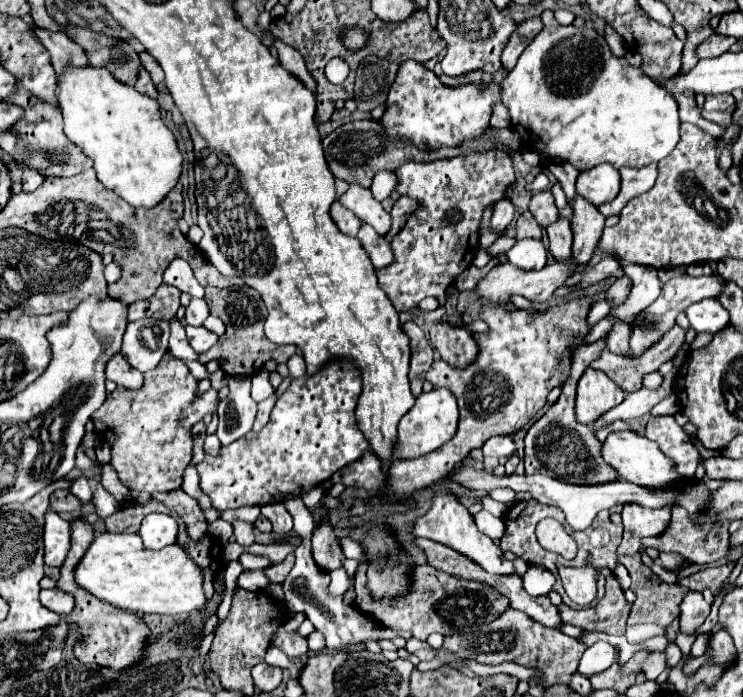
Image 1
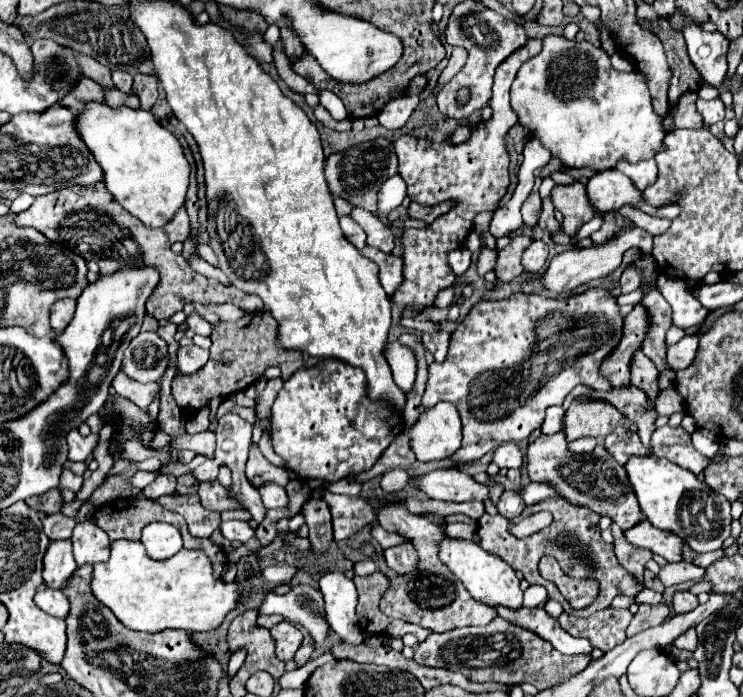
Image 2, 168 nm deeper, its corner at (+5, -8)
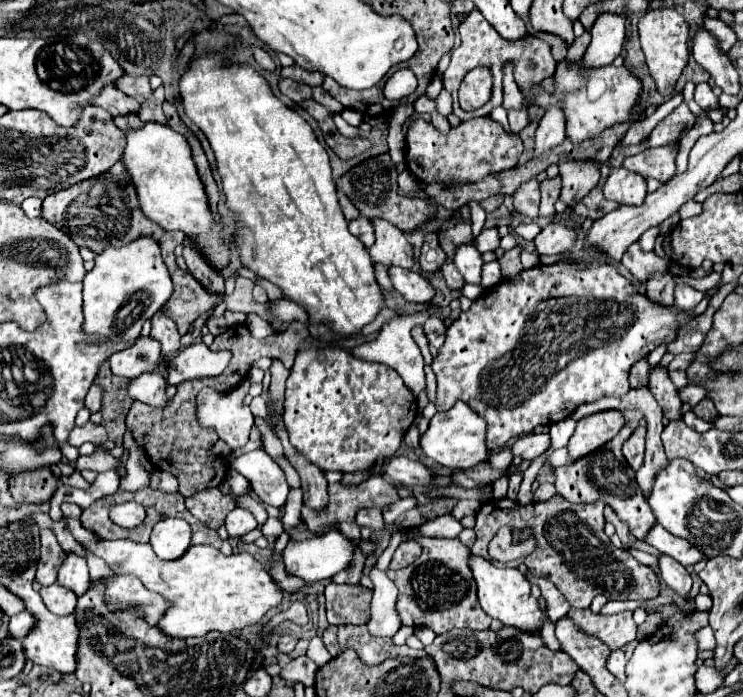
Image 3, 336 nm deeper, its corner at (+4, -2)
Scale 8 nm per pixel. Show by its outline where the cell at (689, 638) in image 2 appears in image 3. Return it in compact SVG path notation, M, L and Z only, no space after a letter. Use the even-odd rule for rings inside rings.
M705 626L703 630L699 630L697 634L699 638L699 650L715 650L715 636L713 636L713 630L709 626Z

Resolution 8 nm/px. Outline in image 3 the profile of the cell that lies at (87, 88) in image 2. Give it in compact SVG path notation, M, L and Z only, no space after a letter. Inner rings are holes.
M113 84L105 86L93 104L105 108L111 116L123 116L123 114L133 114L133 112L137 114L141 108L137 100L133 100L131 96L117 90Z

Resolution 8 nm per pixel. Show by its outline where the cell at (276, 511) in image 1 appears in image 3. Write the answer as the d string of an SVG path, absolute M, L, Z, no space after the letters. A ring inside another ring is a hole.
M245 380L239 386L219 393L211 387L204 387L197 394L197 420L205 428L213 428L231 450L247 444L253 414L243 402L251 383Z

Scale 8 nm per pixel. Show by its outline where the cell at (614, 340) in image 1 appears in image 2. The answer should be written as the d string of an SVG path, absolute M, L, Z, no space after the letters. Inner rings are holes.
M636 350L632 356L632 362L630 362L630 382L634 386L642 388L650 396L650 400L654 400L658 394L656 378L658 378L658 370L652 364L652 360L646 358L642 350Z

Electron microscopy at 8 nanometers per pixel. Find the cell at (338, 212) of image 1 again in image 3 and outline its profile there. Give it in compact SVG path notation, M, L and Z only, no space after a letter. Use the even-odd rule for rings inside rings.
M367 218L351 220L349 230L351 230L353 236L357 236L365 244L365 248L371 248L375 244L375 230L373 230L371 220L367 220Z

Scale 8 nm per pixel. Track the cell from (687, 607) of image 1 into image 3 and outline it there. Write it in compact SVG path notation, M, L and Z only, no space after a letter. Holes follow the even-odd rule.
M661 554L657 558L657 562L659 562L661 578L667 582L667 586L671 590L675 590L677 594L687 596L689 590L691 590L691 576L689 576L689 572L679 562L671 560L667 554Z

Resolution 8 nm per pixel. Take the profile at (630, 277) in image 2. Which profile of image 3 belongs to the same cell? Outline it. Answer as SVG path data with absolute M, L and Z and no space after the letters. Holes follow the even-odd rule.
M639 242L631 244L623 258L621 258L621 264L627 266L633 274L633 278L637 278L639 282L647 282L649 274L653 274L655 270L667 270L667 260L665 258L659 258L655 252L643 252Z

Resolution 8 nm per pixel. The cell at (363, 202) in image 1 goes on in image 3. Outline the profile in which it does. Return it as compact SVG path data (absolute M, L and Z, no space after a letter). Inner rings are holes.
M381 218L373 220L375 226L375 246L369 250L373 264L383 264L385 268L401 266L411 270L415 266L413 246L407 242L405 234L391 226L391 222L383 222Z

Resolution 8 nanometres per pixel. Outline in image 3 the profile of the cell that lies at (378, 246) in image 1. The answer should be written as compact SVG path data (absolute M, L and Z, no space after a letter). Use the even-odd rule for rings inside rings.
M391 268L389 270L391 284L397 292L401 292L409 302L417 304L429 304L431 298L435 296L435 288L427 280L427 276L413 272L413 270L403 270L403 268Z

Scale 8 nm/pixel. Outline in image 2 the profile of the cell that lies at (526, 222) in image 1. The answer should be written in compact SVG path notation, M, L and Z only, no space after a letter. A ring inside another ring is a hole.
M516 234L512 238L512 242L498 252L498 264L496 264L496 276L502 282L510 282L514 278L518 278L522 274L522 266L520 266L520 254L522 248L526 248L526 244L530 244L532 238L526 234Z

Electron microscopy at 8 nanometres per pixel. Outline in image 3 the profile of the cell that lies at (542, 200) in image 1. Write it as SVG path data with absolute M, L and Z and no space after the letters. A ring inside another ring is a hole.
M535 178L523 182L513 192L513 208L529 218L539 216L539 182Z

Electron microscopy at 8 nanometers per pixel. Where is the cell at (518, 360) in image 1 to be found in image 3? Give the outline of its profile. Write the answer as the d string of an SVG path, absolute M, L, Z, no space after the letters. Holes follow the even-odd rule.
M605 262L593 264L551 264L535 266L485 290L467 312L449 326L447 340L433 358L437 379L435 407L445 412L457 400L467 402L487 420L487 448L499 450L509 440L531 434L539 424L569 418L579 404L595 402L603 396L623 396L629 392L629 370L661 344L677 338L677 314L691 314L679 308L661 306L641 296L631 280Z

